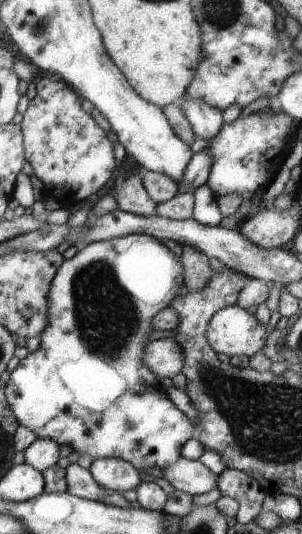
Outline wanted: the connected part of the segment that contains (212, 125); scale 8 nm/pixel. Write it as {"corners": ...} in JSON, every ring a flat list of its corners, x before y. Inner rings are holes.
{"corners":[[186,94,177,99,176,103,188,118,196,138,210,141,224,127,223,111,220,111,220,109,216,109,216,107,212,107,212,105,208,105,203,101,198,101,198,99,192,99]]}

